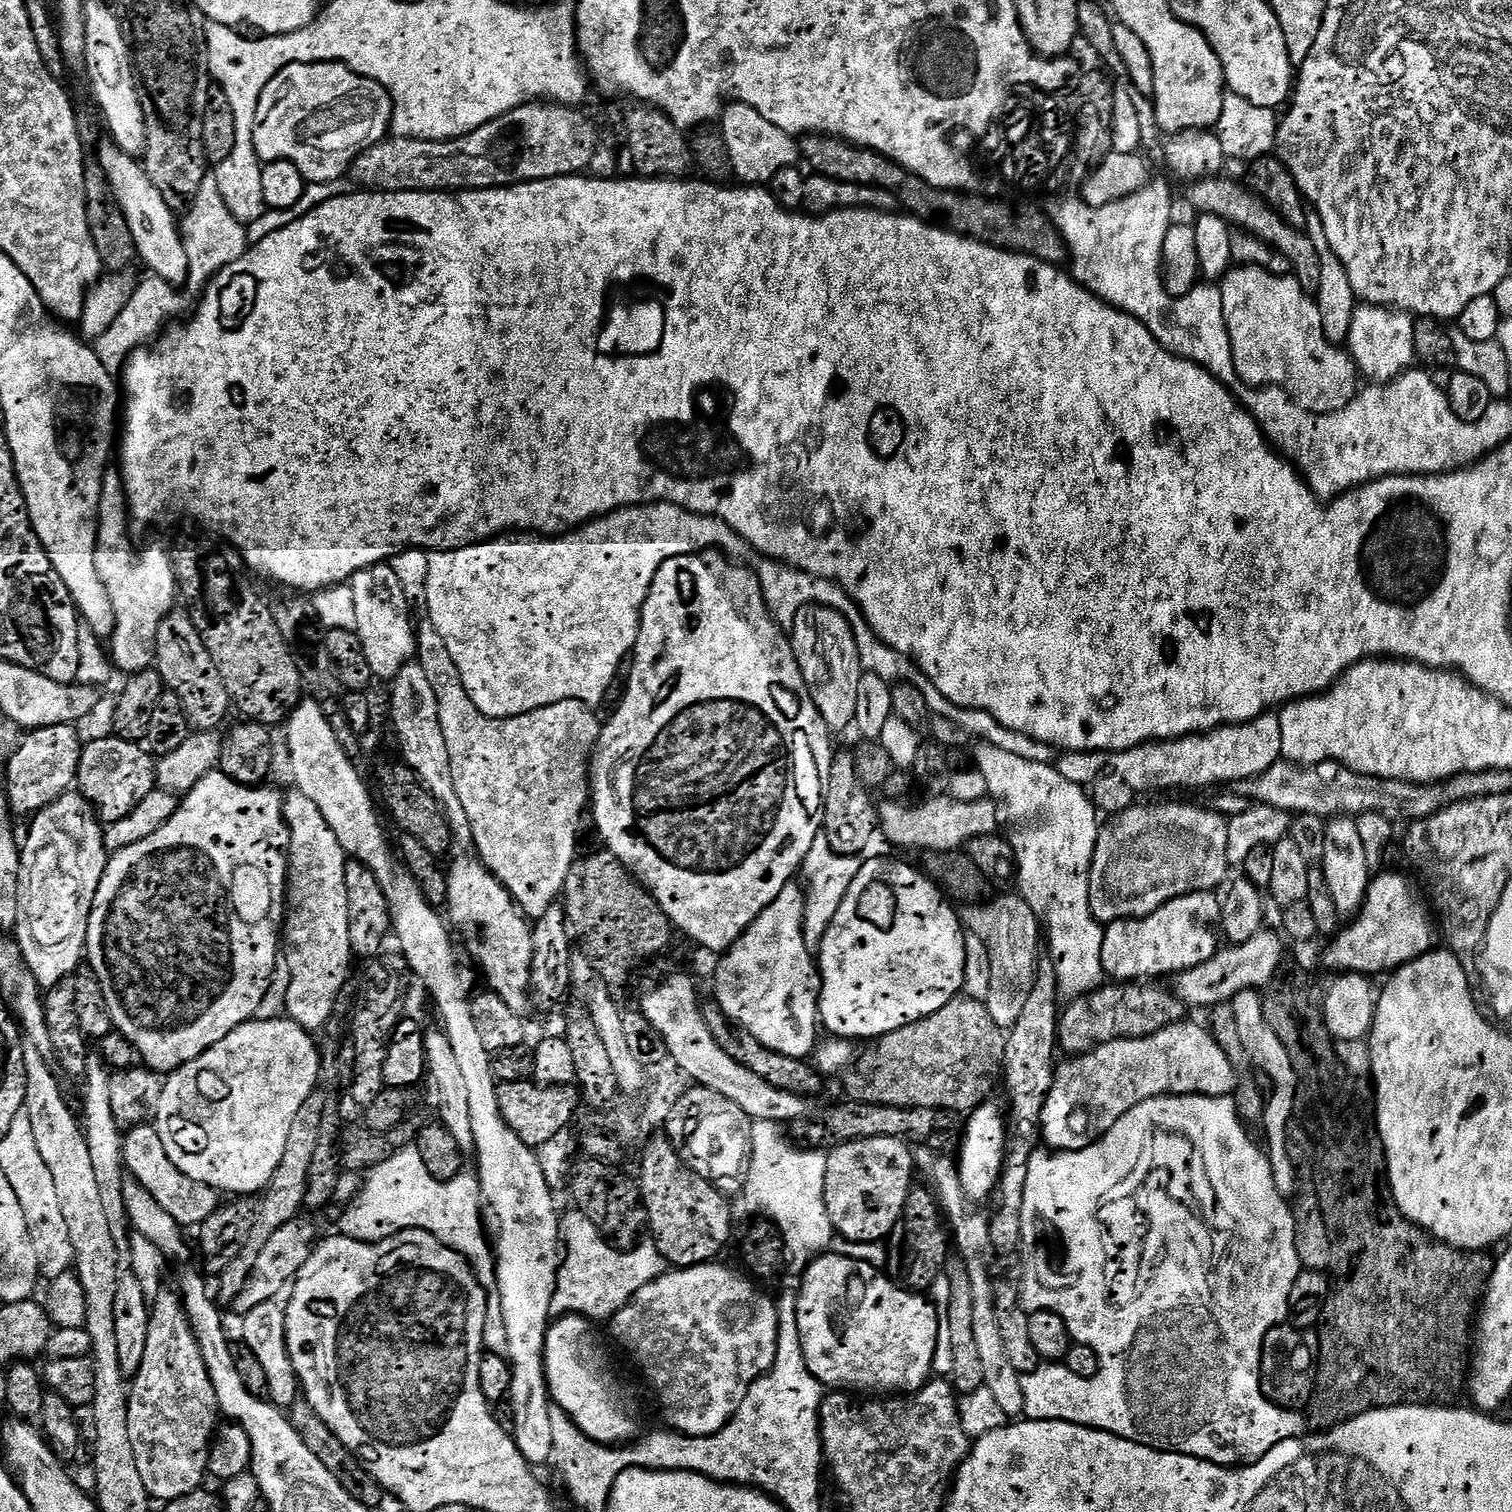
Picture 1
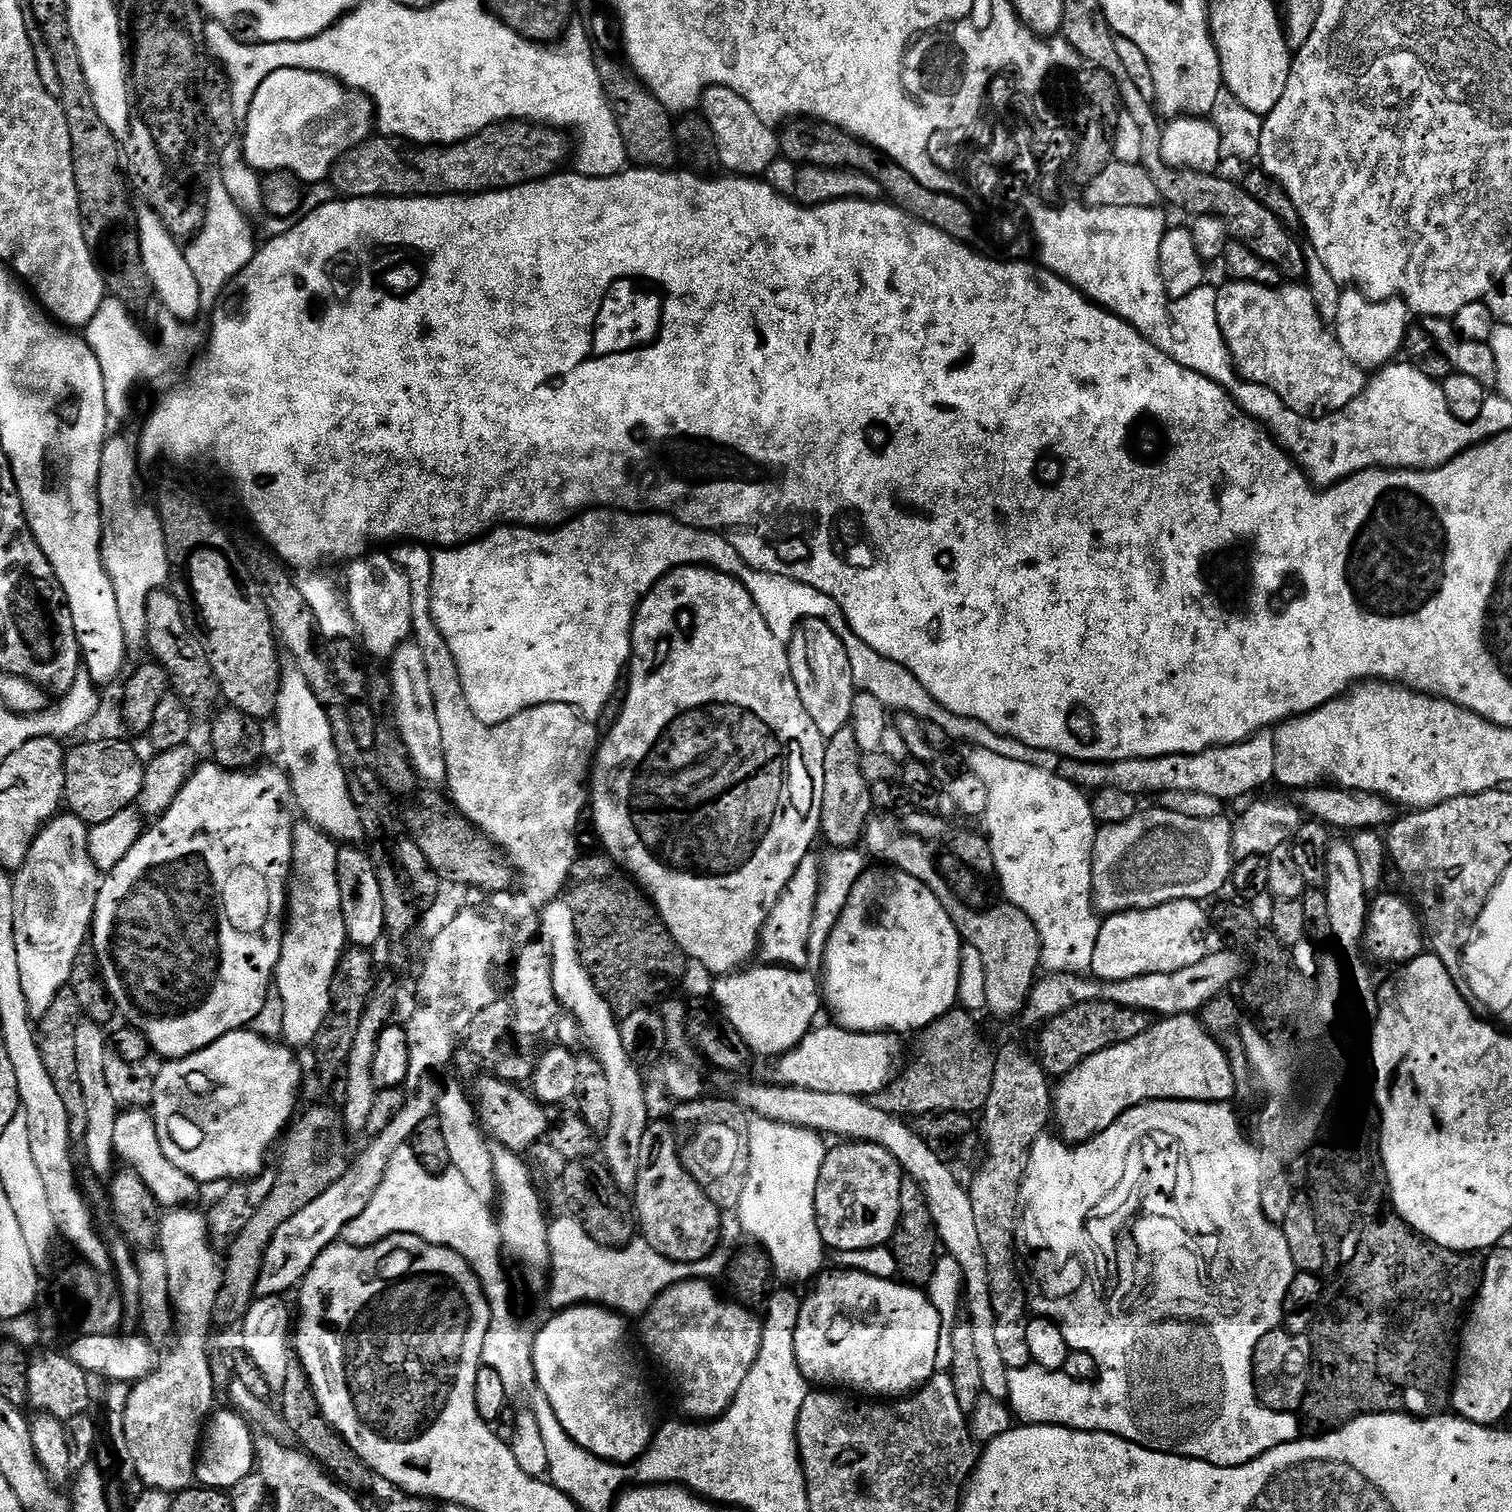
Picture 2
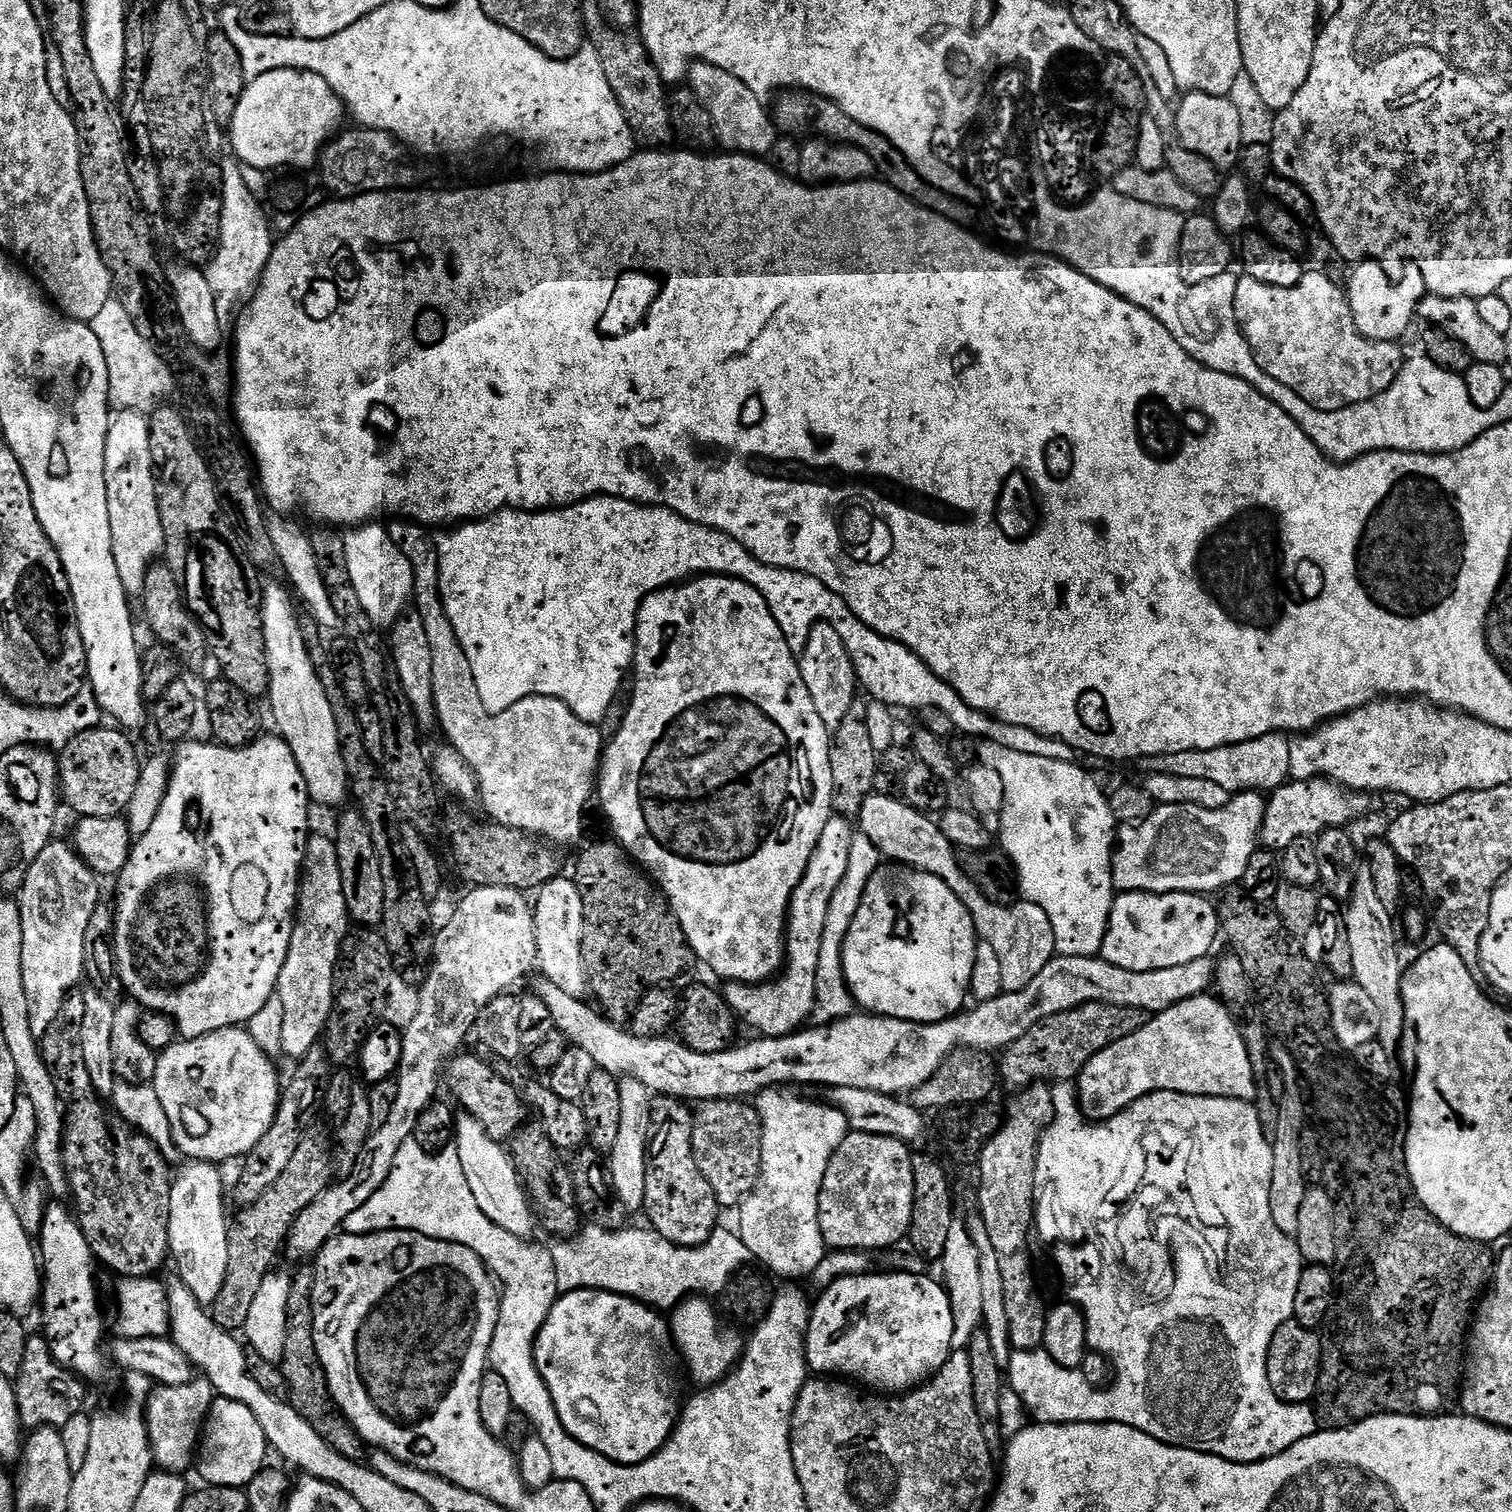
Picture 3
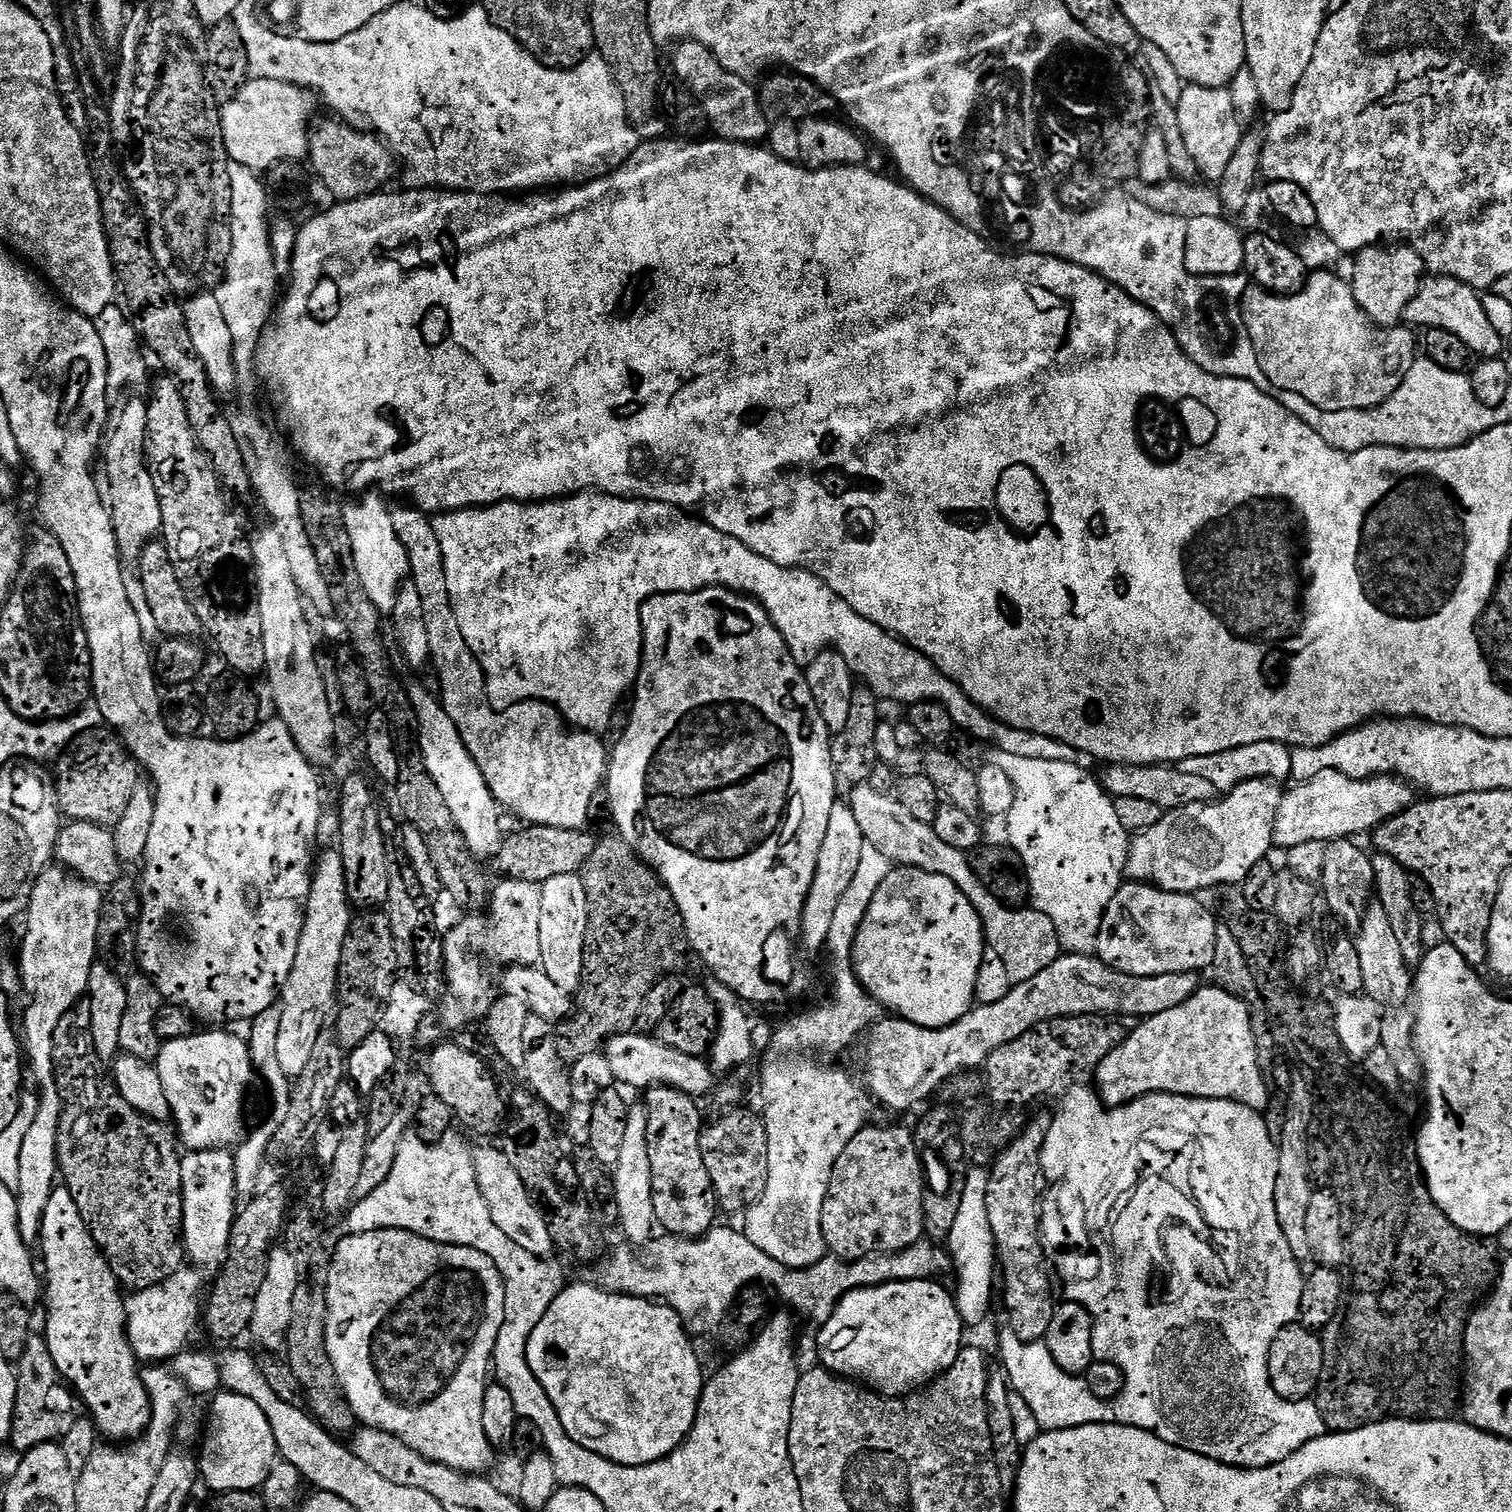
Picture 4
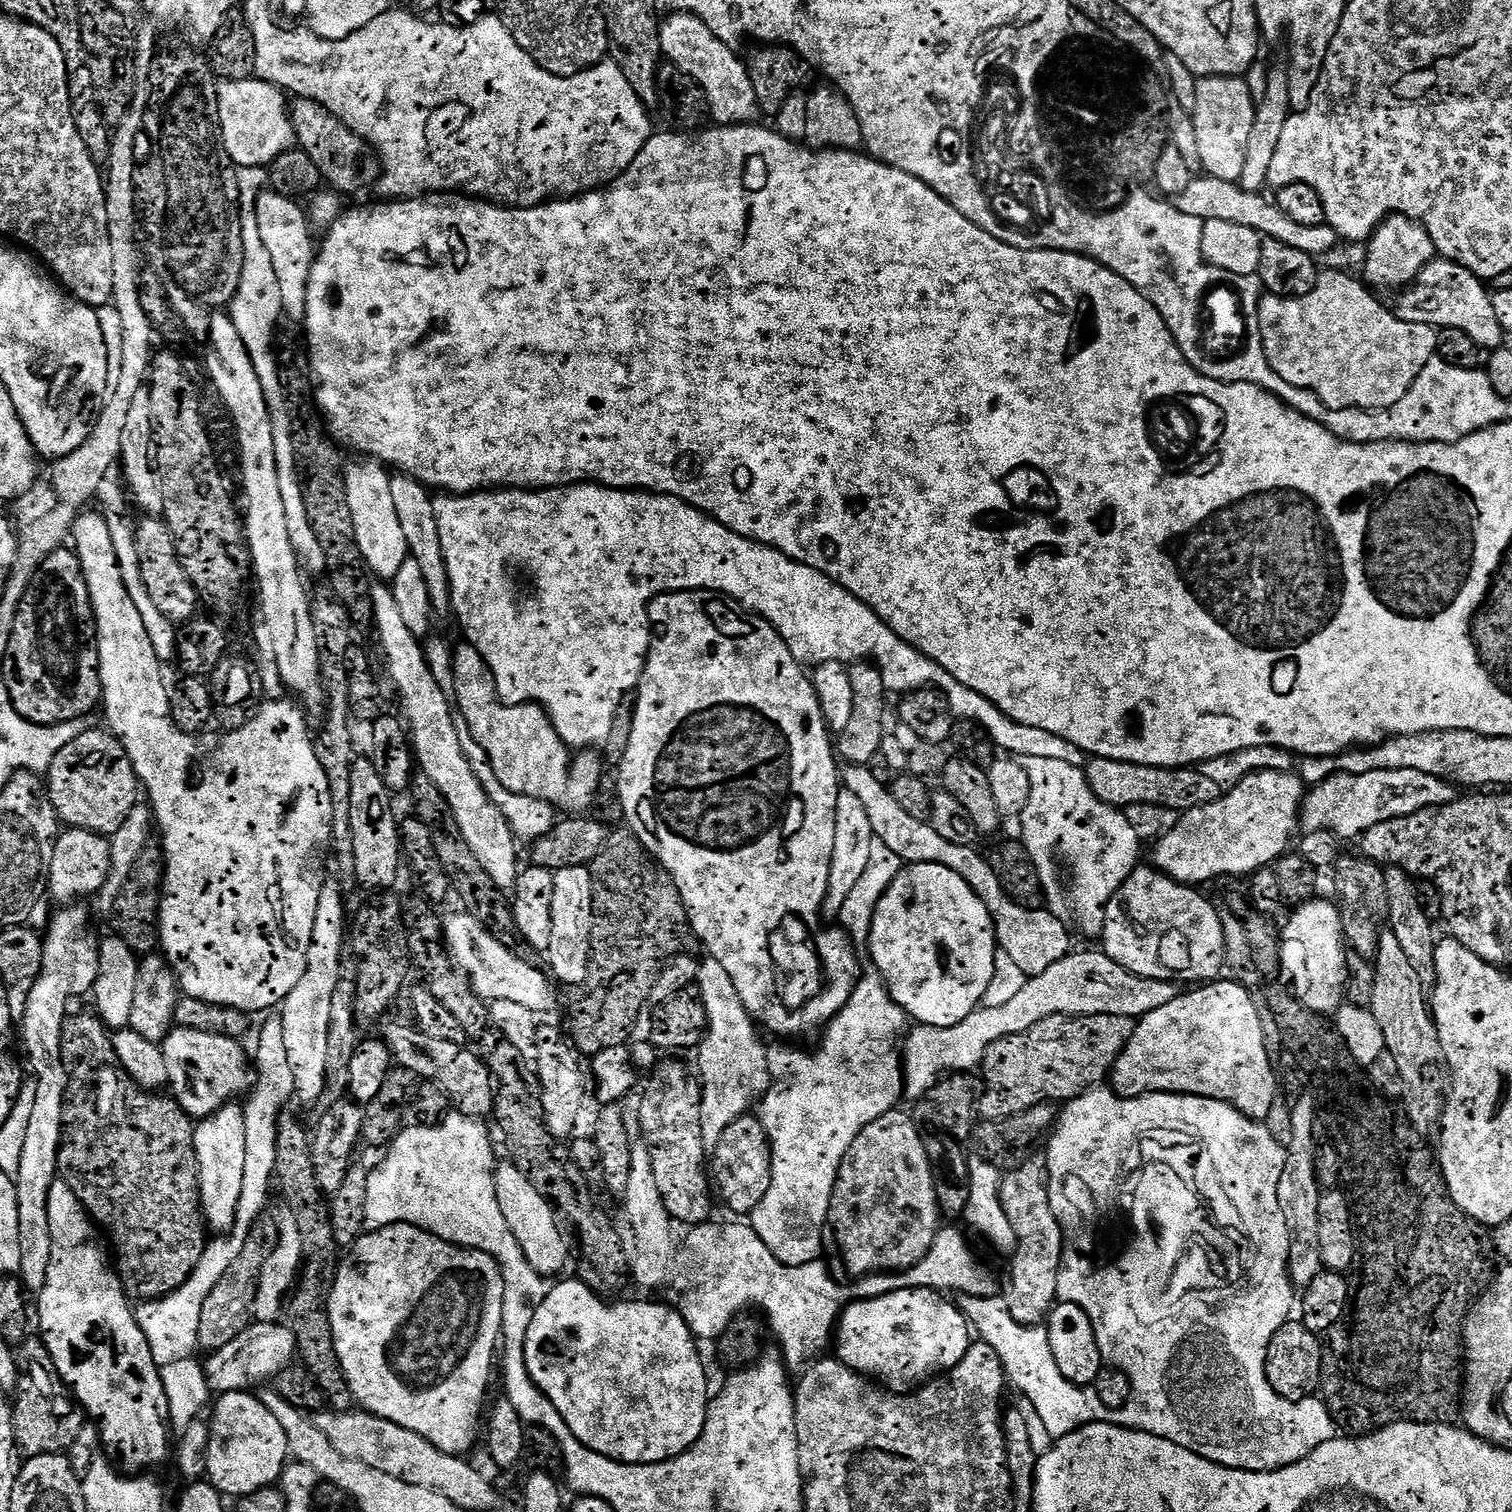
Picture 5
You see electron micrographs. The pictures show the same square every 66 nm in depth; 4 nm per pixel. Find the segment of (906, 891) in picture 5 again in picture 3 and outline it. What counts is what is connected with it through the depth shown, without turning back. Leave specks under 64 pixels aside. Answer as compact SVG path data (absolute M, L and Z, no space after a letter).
M881 866L870 878L870 882L864 891L862 902L858 906L858 914L854 914L854 922L850 930L844 935L844 979L848 981L848 991L852 993L853 1001L860 1004L861 1009L874 1010L877 1016L889 1016L895 1020L909 1020L915 1024L936 1024L940 1020L947 1020L949 1016L957 1015L965 1007L960 995L969 995L972 982L972 972L978 965L976 959L976 932L978 924L968 913L968 908L956 897L956 892L944 880L939 880L932 872L919 872L916 866Z

